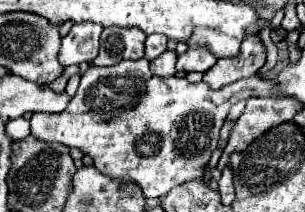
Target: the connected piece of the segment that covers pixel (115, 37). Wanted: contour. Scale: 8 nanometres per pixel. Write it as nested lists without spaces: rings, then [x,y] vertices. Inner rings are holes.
[[[106,27],[100,39],[100,51],[94,65],[116,65],[124,59],[140,59],[144,57],[144,41],[146,33],[136,27]]]

